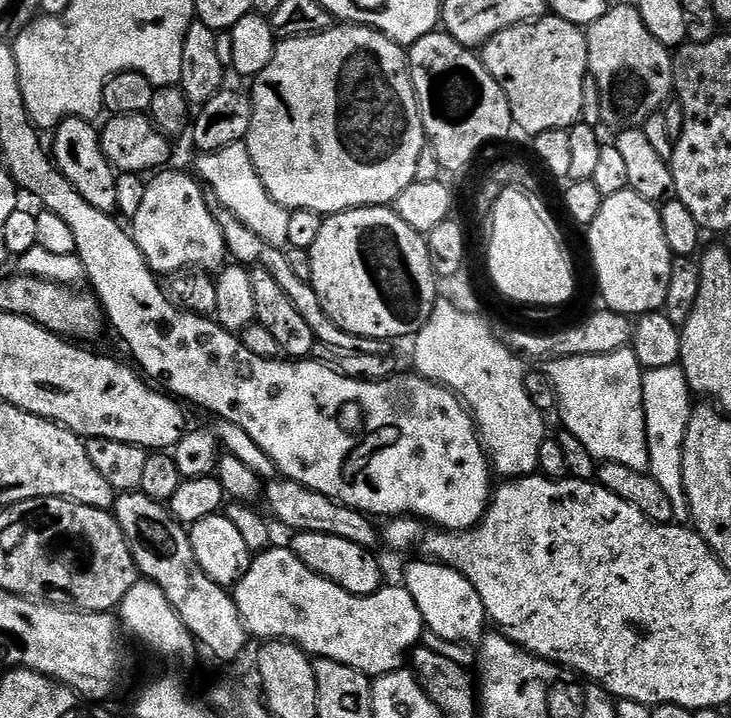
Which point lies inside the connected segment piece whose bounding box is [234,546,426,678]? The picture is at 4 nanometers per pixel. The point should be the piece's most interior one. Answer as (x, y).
(279, 598)

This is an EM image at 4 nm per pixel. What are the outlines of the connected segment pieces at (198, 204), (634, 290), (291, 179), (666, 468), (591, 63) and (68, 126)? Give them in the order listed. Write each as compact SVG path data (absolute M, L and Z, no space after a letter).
M157 171L151 177L153 180L147 181L142 206L138 206L138 214L130 220L132 241L138 246L148 267L157 274L185 270L215 273L225 267L229 255L222 230L212 213L213 205L195 175L168 171Z
M631 190L610 194L604 198L598 218L587 225L586 232L603 307L629 318L661 311L670 286L674 257L670 246L666 246L666 234L662 234L660 208Z
M340 22L327 28L325 32L319 32L316 36L296 36L293 40L281 40L276 45L276 53L270 66L266 66L262 74L255 76L253 84L256 85L250 89L252 125L248 131L246 143L250 158L254 162L254 170L258 178L262 178L262 186L266 186L275 204L297 212L310 210L327 218L335 212L345 212L351 208L375 208L391 205L398 198L398 194L406 190L406 186L416 183L418 158L426 147L426 137L420 117L420 102L416 99L416 91L412 85L408 53L401 45L393 42L389 36L382 34L377 28L370 28L366 24Z
M649 368L644 372L644 413L646 414L646 438L648 439L648 472L662 486L666 498L670 498L672 519L687 521L688 499L682 478L682 454L686 426L690 415L690 393L684 372L675 368Z
M631 3L609 7L598 22L589 24L588 74L600 100L601 121L615 130L638 128L673 99L673 53L650 34L642 14Z
M69 116L54 129L53 136L56 137L52 140L52 148L50 144L50 155L61 174L72 183L74 190L78 190L78 194L82 194L82 198L86 198L86 202L90 202L90 206L94 206L94 210L115 213L118 202L118 173L102 150L97 125L80 116Z

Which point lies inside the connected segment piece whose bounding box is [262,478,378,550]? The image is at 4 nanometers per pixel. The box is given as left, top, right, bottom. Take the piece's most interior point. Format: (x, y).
(304, 510)

